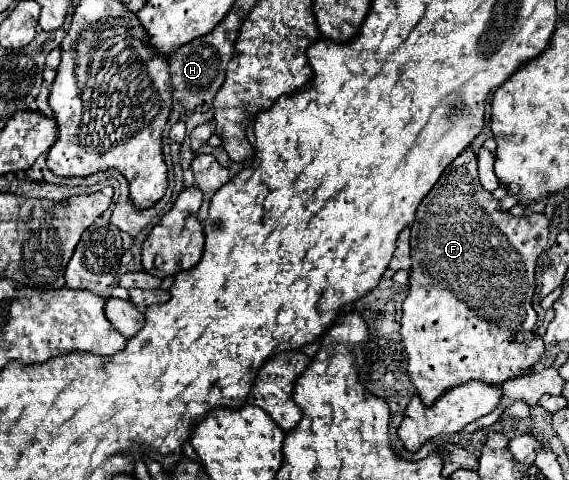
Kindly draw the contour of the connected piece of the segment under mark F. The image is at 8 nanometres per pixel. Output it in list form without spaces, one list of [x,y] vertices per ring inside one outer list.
[[[471,145],[441,173],[439,181],[435,187],[427,193],[427,197],[421,201],[417,209],[415,223],[411,225],[411,259],[413,265],[409,269],[409,293],[403,301],[403,317],[401,317],[401,337],[403,345],[409,357],[407,373],[411,383],[415,385],[421,401],[425,405],[433,405],[433,401],[447,391],[447,387],[465,383],[469,379],[481,379],[485,383],[503,383],[511,377],[521,375],[525,369],[529,369],[533,363],[539,361],[539,357],[545,351],[545,343],[541,335],[535,335],[533,327],[537,323],[537,313],[533,309],[533,295],[535,295],[535,267],[539,255],[547,249],[547,239],[549,239],[549,221],[543,213],[533,213],[533,215],[523,215],[523,217],[513,217],[509,211],[499,209],[499,199],[493,197],[493,193],[485,191],[483,185],[479,183],[477,177],[477,155],[473,153]]]

